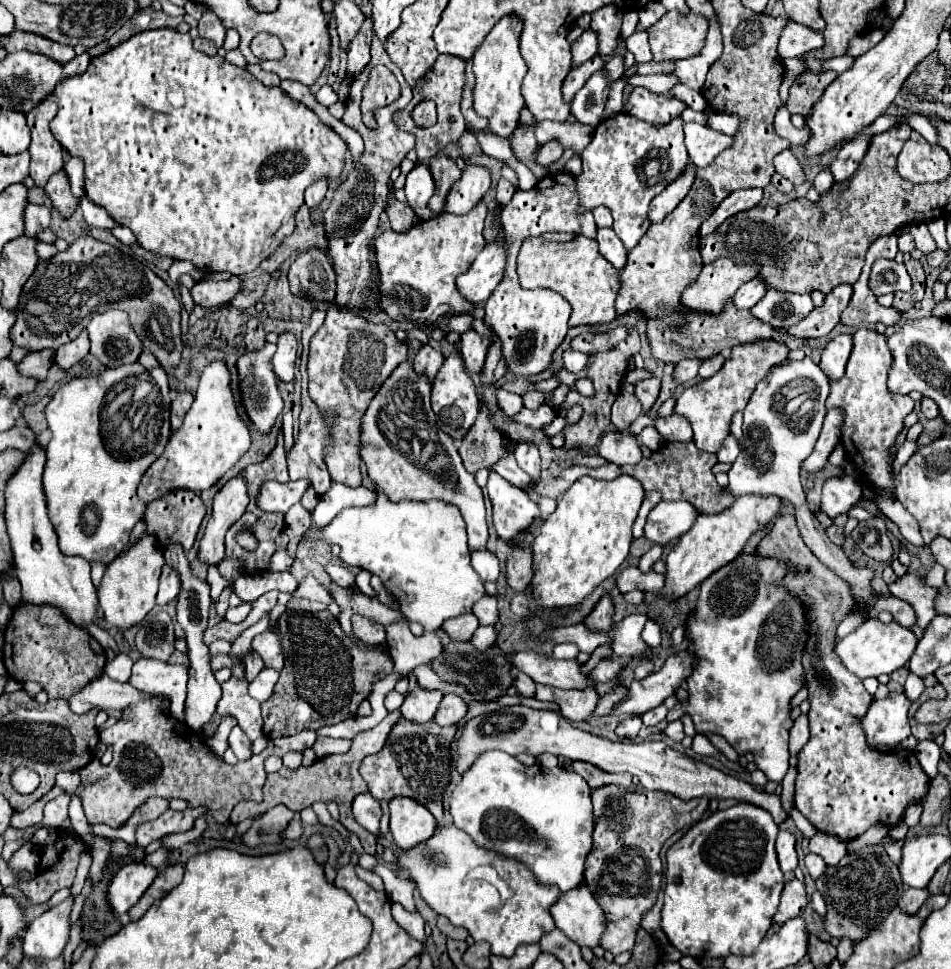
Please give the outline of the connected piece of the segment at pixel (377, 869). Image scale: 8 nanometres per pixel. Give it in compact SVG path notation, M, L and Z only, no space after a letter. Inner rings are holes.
M378 862L374 868L372 868L374 874L378 874L384 882L384 890L386 894L390 896L392 902L398 902L402 904L406 910L410 912L416 912L414 908L414 900L412 900L412 890L414 890L414 882L412 880L406 880L406 878L400 878L396 872L392 872L384 862Z

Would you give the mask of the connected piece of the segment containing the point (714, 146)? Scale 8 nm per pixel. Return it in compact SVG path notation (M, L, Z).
M684 124L684 134L686 134L686 148L690 154L690 160L698 168L706 168L714 162L714 158L732 146L734 138L720 134L716 130L710 130L700 124Z

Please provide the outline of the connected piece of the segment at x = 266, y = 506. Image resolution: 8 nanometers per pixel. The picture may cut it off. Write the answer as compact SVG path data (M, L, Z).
M268 480L262 484L260 494L258 494L258 508L264 512L288 512L290 506L300 502L302 494L310 488L310 480L296 480L296 482L286 482L278 484L276 480Z

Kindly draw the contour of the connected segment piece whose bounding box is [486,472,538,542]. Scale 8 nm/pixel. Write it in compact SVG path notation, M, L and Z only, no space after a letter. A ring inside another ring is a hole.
M490 472L486 488L492 502L494 528L504 542L528 528L538 516L538 506L530 500L530 496L518 486L502 480L496 472Z

